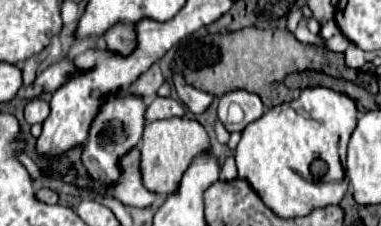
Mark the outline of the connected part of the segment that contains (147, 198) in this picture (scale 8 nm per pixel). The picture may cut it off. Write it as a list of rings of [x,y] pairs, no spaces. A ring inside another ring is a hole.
[[[132,149],[124,157],[120,183],[112,185],[112,187],[104,187],[104,191],[130,207],[150,207],[158,197],[158,195],[154,195],[154,191],[146,191],[146,187],[142,183],[138,149]]]

